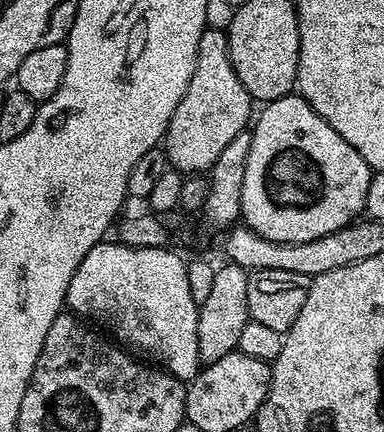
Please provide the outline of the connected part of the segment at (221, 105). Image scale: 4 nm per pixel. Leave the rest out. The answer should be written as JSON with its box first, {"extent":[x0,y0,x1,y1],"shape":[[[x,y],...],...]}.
{"extent":[164,27,252,174],"shape":[[[207,27],[196,50],[196,70],[192,70],[192,82],[188,82],[188,90],[184,90],[184,98],[180,98],[180,106],[176,106],[176,114],[172,114],[172,122],[164,137],[164,151],[169,167],[183,174],[202,171],[205,173],[213,168],[216,158],[220,158],[224,151],[224,146],[228,146],[228,142],[232,142],[236,134],[247,131],[252,120],[250,104],[252,105],[252,97],[248,90],[244,90],[244,82],[240,82],[230,61],[225,31]]]}

